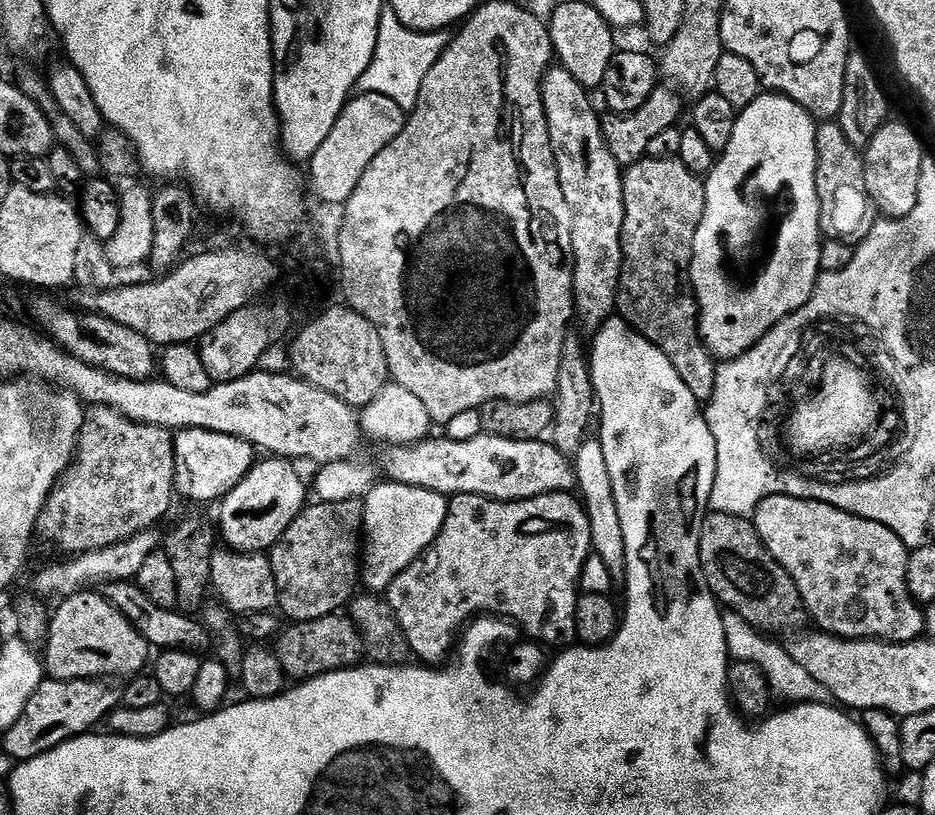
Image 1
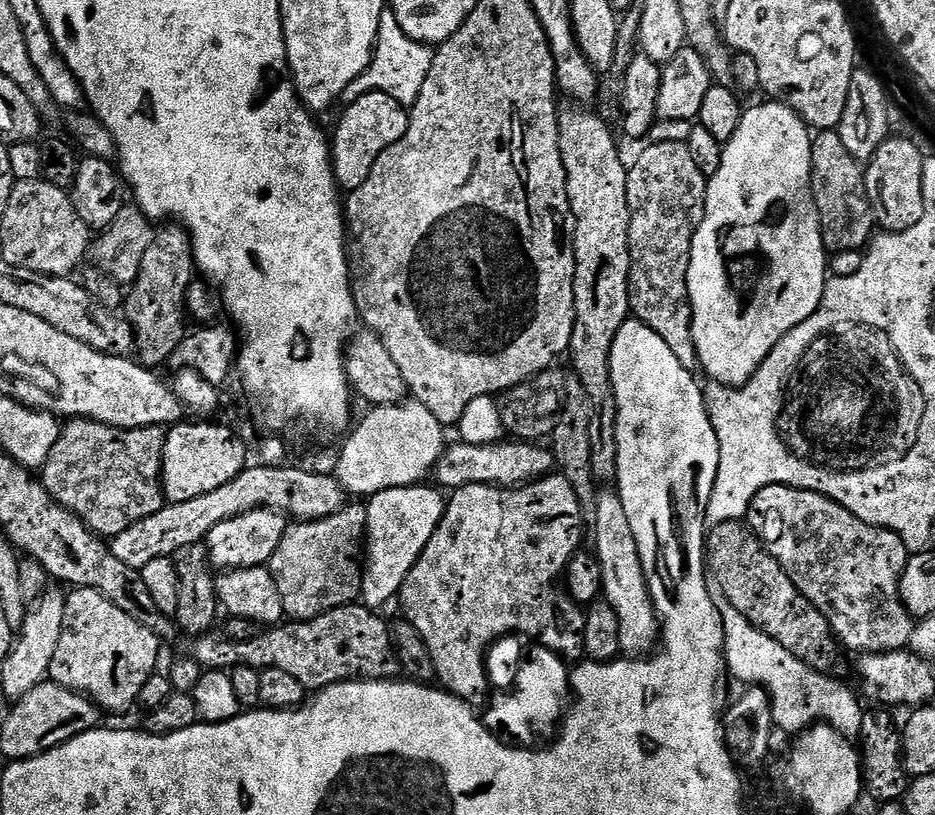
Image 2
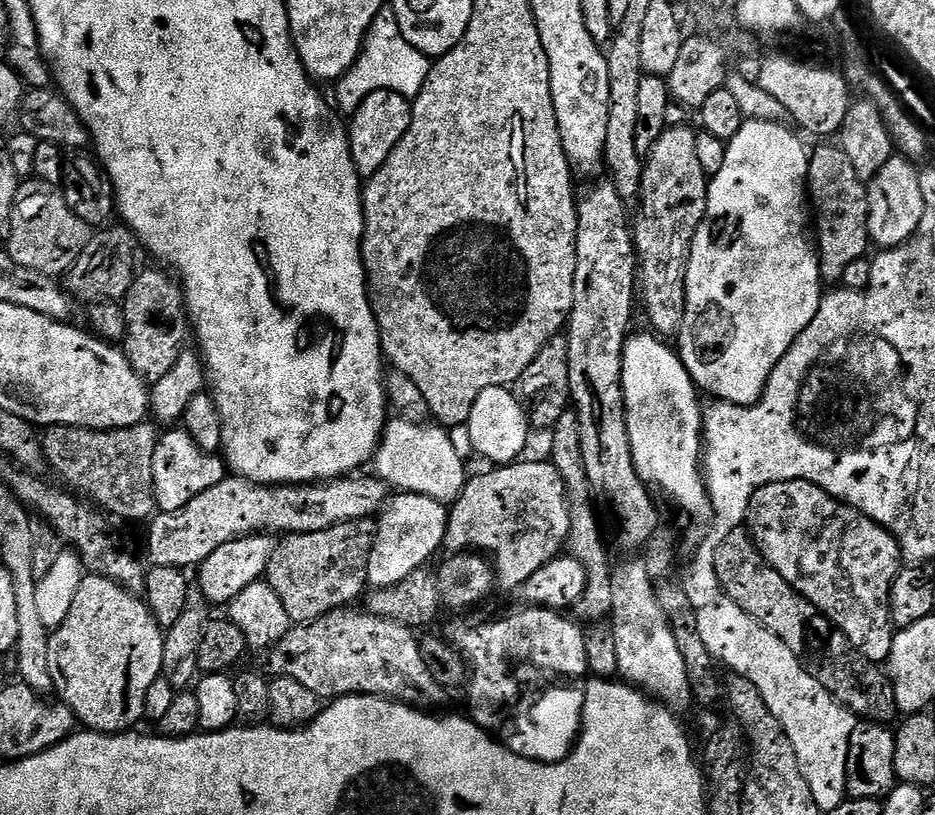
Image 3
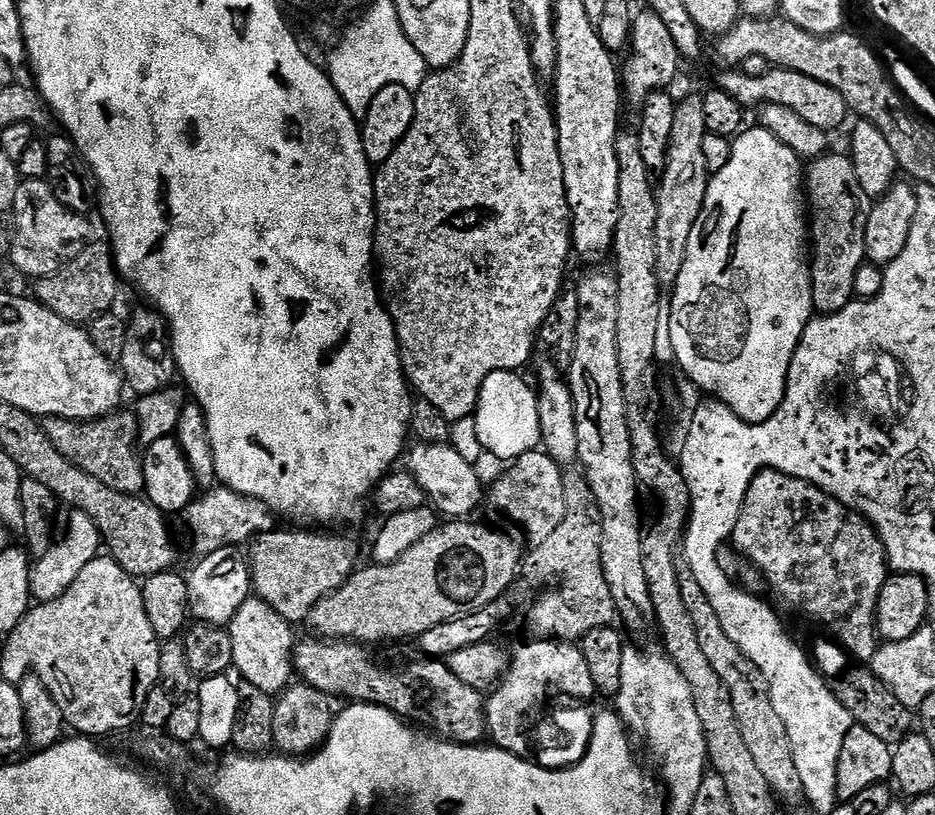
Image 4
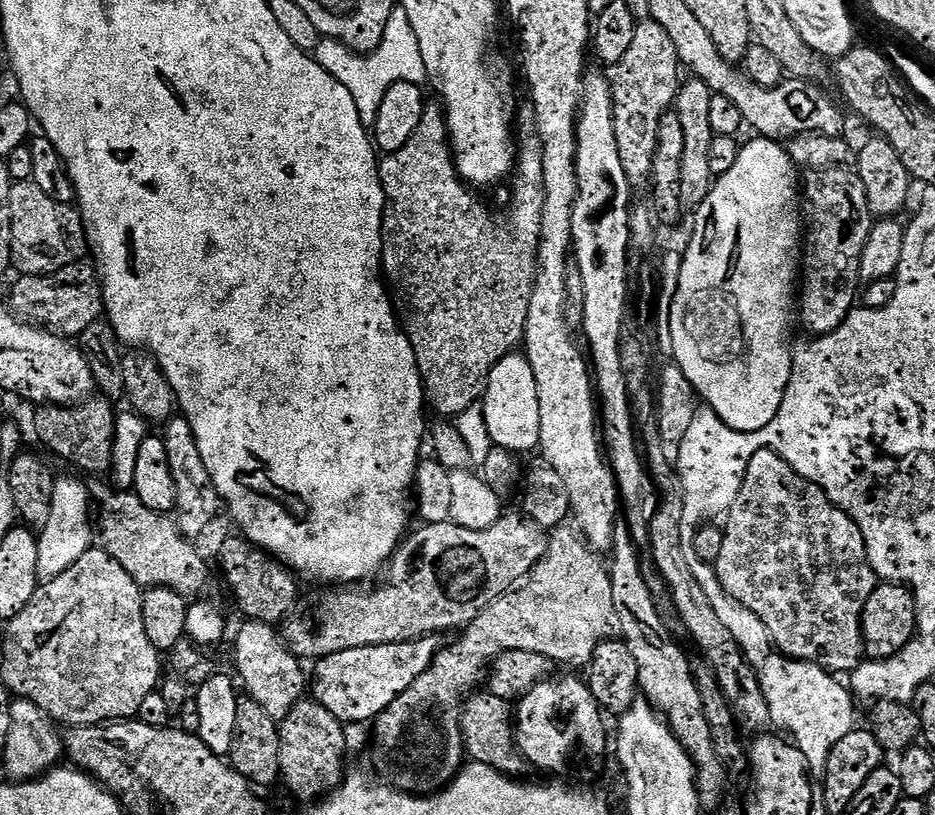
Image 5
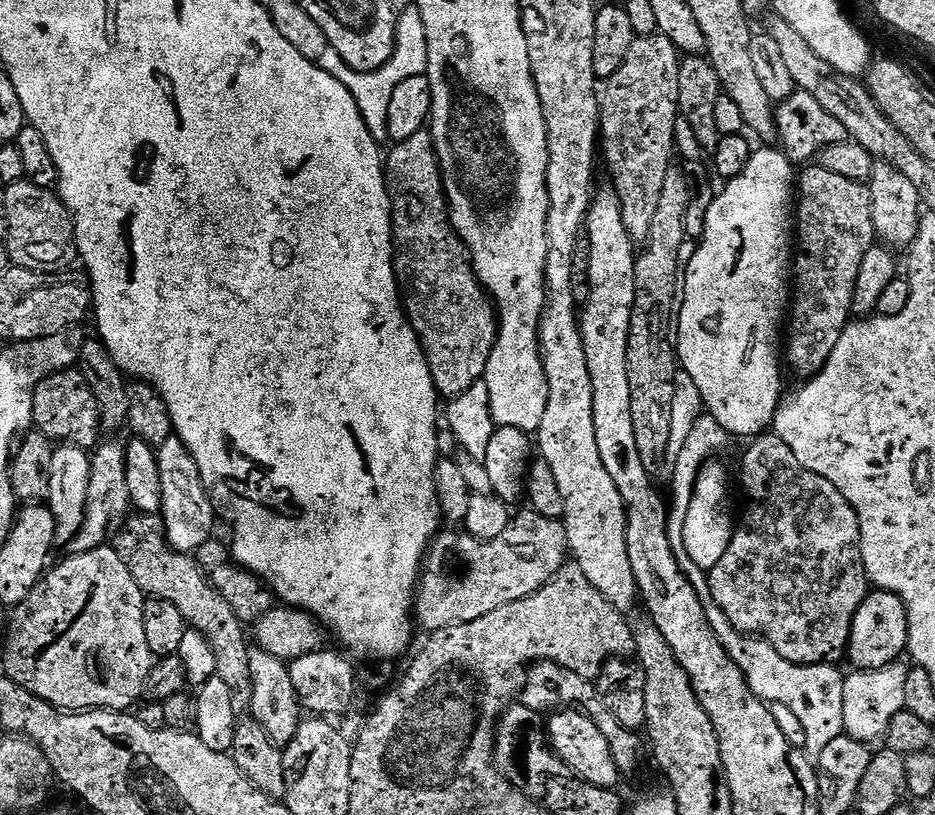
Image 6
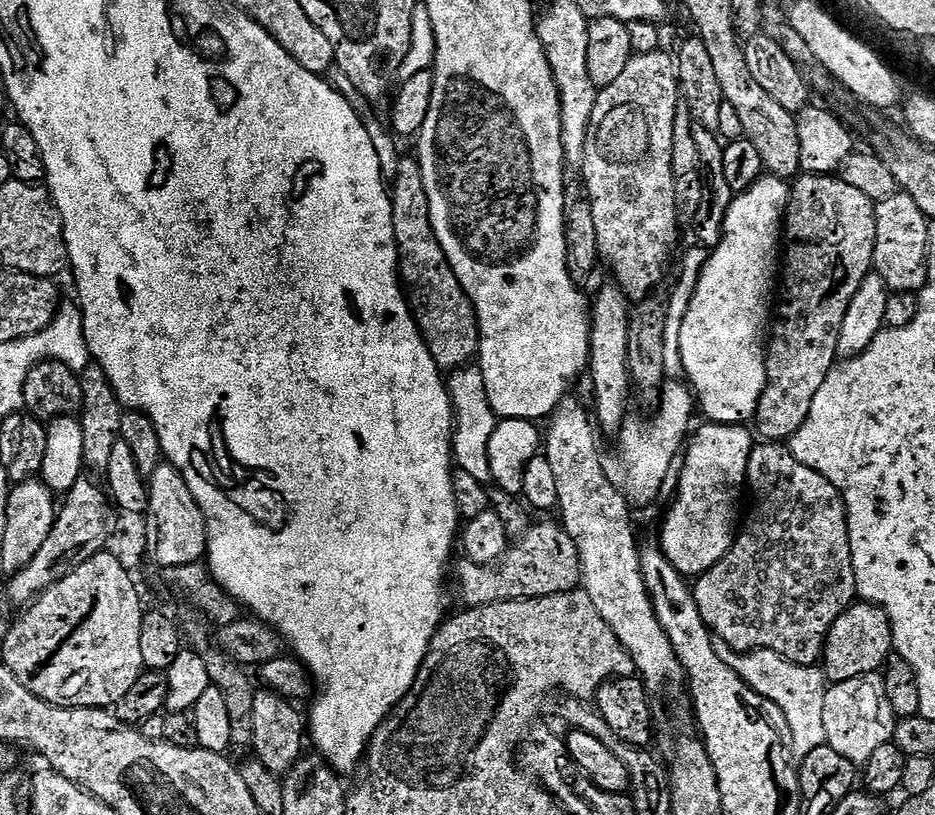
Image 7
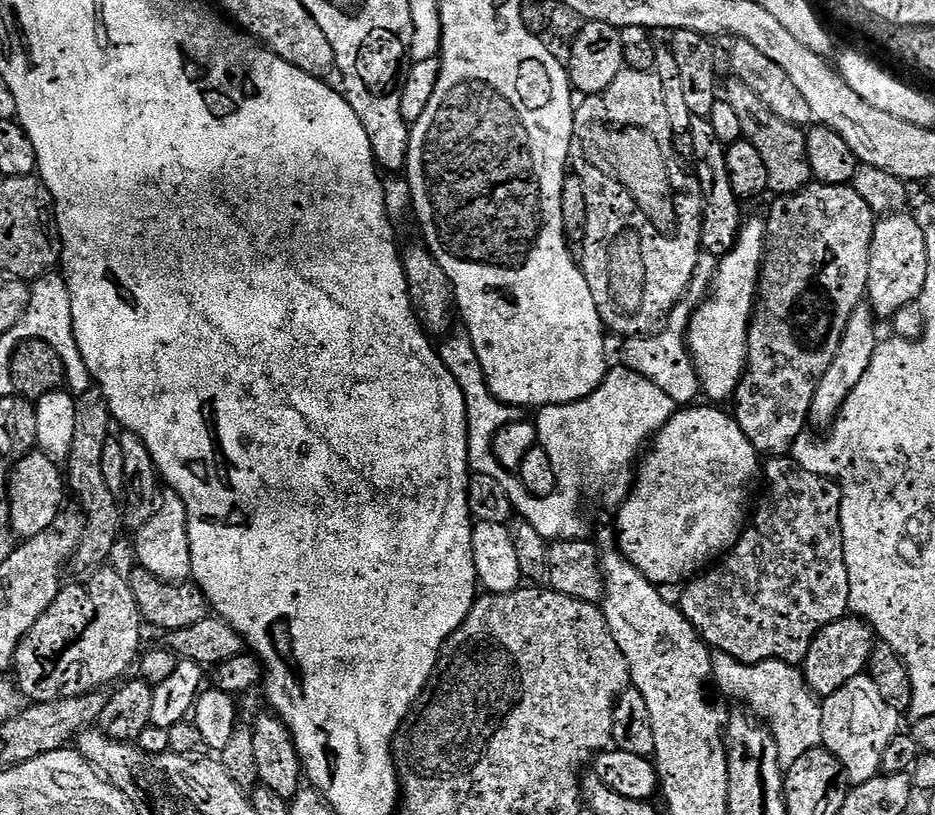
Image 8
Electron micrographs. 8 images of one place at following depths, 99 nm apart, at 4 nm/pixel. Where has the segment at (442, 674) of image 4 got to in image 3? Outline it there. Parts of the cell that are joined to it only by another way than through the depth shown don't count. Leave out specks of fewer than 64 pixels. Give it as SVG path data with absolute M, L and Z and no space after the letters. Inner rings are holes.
M355 607L335 608L333 612L327 612L322 618L318 618L309 624L297 624L288 631L272 648L267 649L264 664L268 667L266 670L269 677L289 676L294 678L294 682L302 682L302 686L307 686L309 690L314 690L314 694L320 697L321 701L331 702L339 700L341 696L383 696L385 700L395 700L398 704L407 704L409 708L419 708L421 710L436 710L446 696L446 690L434 678L434 674L430 674L430 670L426 666L426 662L422 658L422 650L420 649L420 640L417 633L409 628L407 624L400 624L397 620L387 620L384 616L374 616L367 610L355 612Z

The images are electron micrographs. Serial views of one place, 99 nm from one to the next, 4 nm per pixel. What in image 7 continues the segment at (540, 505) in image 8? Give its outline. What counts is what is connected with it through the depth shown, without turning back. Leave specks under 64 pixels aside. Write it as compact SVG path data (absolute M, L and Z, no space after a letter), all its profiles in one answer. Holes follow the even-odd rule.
M465 366L455 369L447 377L446 383L452 399L452 419L454 421L452 455L455 467L469 473L482 485L487 485L492 479L490 463L487 462L487 443L490 442L490 436L495 430L498 417L488 401L482 374L479 367ZM680 380L665 381L660 395L661 402L656 418L650 423L627 417L618 429L620 441L616 444L616 453L603 457L606 478L610 478L612 485L634 510L648 507L659 496L675 458L677 461L687 441L692 414L696 412L695 397L691 389Z

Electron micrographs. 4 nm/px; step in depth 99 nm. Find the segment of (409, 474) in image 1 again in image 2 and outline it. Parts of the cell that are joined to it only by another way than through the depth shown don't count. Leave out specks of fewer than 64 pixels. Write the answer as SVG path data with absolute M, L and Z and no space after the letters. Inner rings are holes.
M501 442L498 444L458 443L445 447L434 469L434 480L441 489L455 490L471 484L494 484L514 488L547 476L553 471L551 451L536 442Z

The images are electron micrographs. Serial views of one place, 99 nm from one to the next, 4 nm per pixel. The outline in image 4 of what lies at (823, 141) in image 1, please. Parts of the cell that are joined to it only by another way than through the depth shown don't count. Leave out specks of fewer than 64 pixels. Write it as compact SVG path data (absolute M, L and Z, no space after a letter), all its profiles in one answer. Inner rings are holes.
M825 154L806 168L806 208L810 213L810 267L812 306L817 313L840 312L854 297L854 274L865 263L864 227L866 197L858 186L854 166L847 155Z

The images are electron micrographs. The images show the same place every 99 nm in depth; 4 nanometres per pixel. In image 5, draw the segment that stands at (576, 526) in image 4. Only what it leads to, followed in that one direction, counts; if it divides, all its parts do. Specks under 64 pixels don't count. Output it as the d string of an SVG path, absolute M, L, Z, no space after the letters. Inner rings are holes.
M565 522L559 528L551 529L546 554L532 567L531 574L523 583L490 602L490 606L486 606L486 610L482 610L482 614L478 614L478 618L474 618L474 622L459 633L460 641L449 648L448 645L441 647L440 653L432 659L432 665L376 717L372 760L383 783L398 792L413 794L439 792L452 783L466 760L460 729L462 701L473 691L471 688L475 686L480 671L482 676L485 669L503 652L530 650L534 654L542 654L557 665L569 664L572 668L580 669L587 666L594 650L598 650L600 643L613 635L616 615L614 590L610 590L608 570L599 559L601 557L588 545L579 528Z

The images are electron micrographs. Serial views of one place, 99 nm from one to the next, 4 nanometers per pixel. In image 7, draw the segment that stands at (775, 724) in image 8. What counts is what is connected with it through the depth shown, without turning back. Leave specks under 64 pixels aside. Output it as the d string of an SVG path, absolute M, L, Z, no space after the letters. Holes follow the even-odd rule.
M714 639L714 650L718 654L718 658L722 658L722 662L726 662L726 666L730 666L730 670L738 673L757 694L774 702L774 706L778 706L778 710L782 710L782 714L786 714L787 735L790 737L790 752L793 757L803 758L806 754L810 754L810 750L818 750L826 743L826 725L822 722L820 711L804 712L808 708L808 704L804 700L798 701L792 708L792 703L796 700L796 696L792 692L812 692L813 698L816 699L815 707L819 709L826 706L826 694L830 684L819 667L793 664L786 657L765 648L759 648L757 652L739 652L726 642L717 639Z

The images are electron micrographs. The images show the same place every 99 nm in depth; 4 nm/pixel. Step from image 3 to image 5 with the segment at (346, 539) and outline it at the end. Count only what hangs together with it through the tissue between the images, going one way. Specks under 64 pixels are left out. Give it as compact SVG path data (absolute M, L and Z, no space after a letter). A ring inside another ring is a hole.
M235 539L226 541L220 548L220 572L232 591L232 600L236 603L237 610L244 615L245 621L279 625L281 620L288 617L297 602L297 577L279 560L269 556L249 540Z

